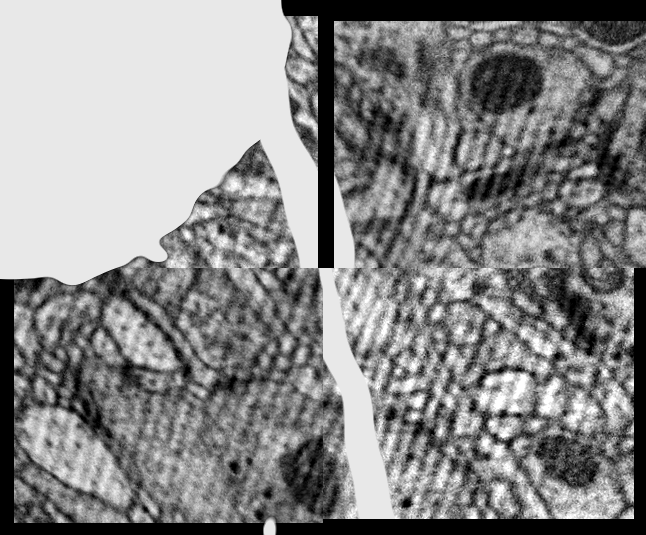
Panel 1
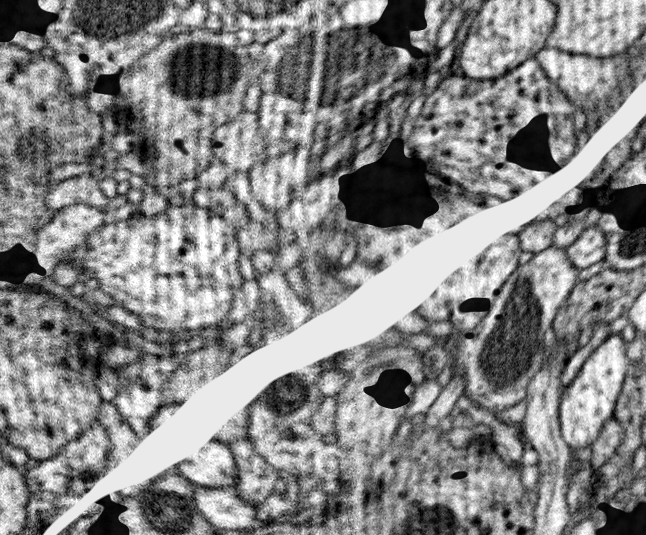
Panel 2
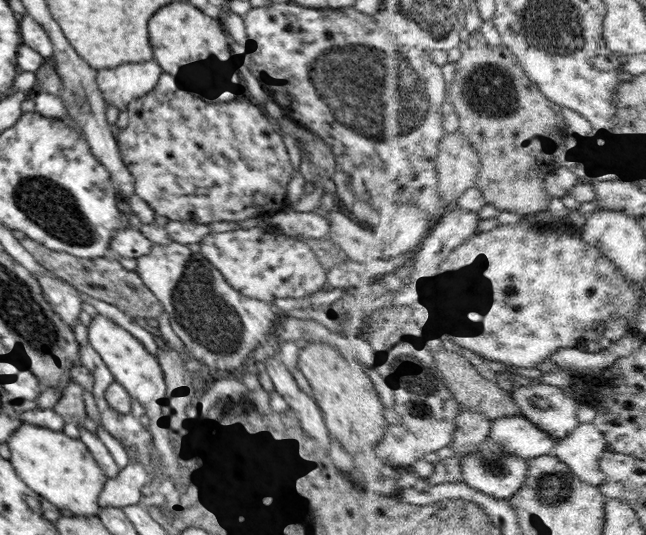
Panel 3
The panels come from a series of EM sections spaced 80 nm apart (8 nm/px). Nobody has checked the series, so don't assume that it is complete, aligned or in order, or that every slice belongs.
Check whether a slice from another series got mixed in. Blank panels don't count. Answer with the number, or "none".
none

